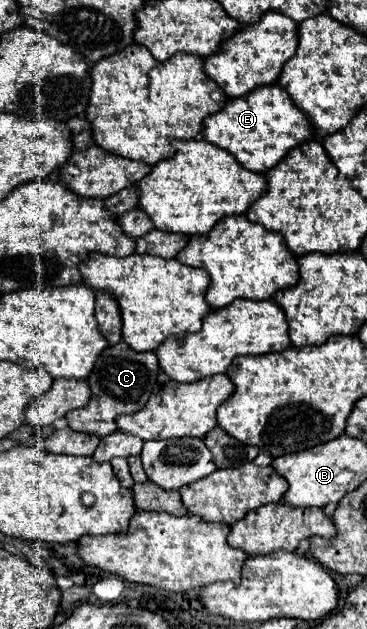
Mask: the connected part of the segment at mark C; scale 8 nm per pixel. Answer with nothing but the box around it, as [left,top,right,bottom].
[65,340,159,438]

